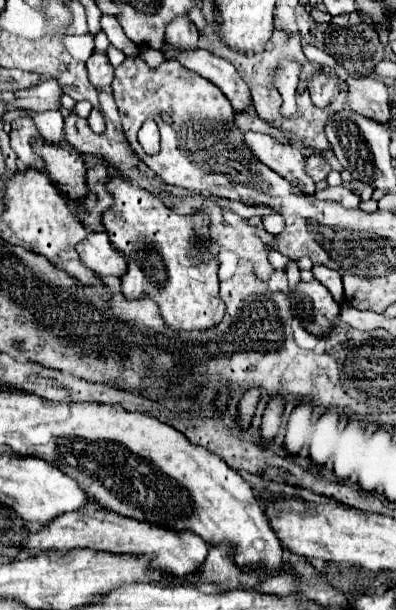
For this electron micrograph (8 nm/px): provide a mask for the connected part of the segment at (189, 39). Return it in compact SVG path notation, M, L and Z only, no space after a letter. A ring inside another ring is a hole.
M182 16L166 26L166 52L190 52L198 48L198 30L190 18Z

